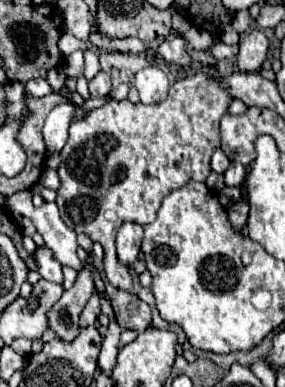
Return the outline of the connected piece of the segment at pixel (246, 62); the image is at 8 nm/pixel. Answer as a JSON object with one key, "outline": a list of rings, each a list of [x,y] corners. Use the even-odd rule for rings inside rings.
{"outline":[[[253,29],[249,35],[243,37],[243,43],[239,45],[237,63],[241,71],[259,71],[263,61],[269,53],[269,39],[263,31]]]}

